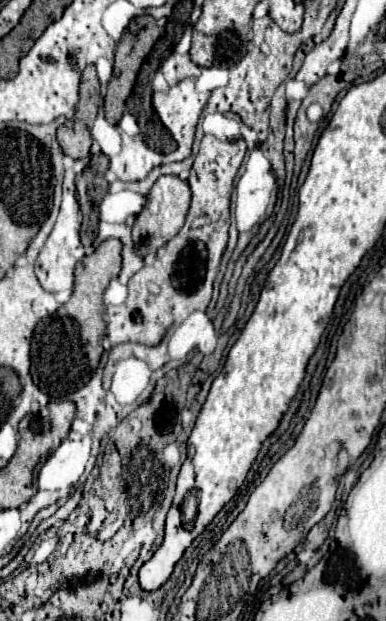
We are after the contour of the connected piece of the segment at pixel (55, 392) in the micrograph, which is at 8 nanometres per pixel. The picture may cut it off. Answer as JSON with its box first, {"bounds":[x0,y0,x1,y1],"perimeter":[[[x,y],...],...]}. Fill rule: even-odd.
{"bounds":[32,238,122,399],"perimeter":[[[109,238],[92,253],[78,263],[76,271],[76,287],[68,303],[64,303],[56,315],[38,323],[32,337],[32,379],[52,399],[66,399],[76,389],[84,387],[94,375],[100,357],[104,353],[102,339],[106,333],[104,323],[104,303],[102,295],[108,283],[118,277],[122,267],[122,241]],[[66,385],[66,397],[64,387]]]}

